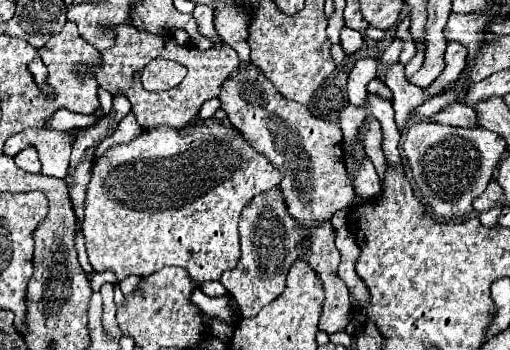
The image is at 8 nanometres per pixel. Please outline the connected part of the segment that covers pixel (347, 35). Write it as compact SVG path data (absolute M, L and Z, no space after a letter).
M342 28L340 32L340 44L346 54L354 54L364 46L364 36L352 28Z

